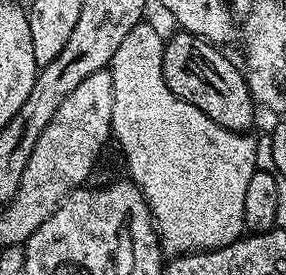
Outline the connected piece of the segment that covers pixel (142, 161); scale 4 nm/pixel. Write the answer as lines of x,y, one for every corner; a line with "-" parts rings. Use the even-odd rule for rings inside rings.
142,21
137,24
127,33
126,38
119,43
119,48
115,51
115,55
112,56
112,63
109,65
108,70
112,75
112,136
115,141
118,141
125,161
127,163
127,169
129,171
128,176
135,185
140,188
141,193
144,195
149,209
153,213
154,222
158,226
158,236
162,244
162,248
171,255
183,254
183,247
189,247
189,245
197,245
197,243
220,243
220,245
229,245
231,242
236,241
237,238
242,236
244,232
244,203
245,203
245,191
247,191
247,185
250,183
251,175
257,171
257,143
251,137
249,133
237,133
230,129
219,127
213,119
208,119
207,115
204,115
203,111
199,111
191,103
187,103
186,100
179,99
177,95
169,87
167,87
166,80
163,79
162,73
162,57
164,49
164,36
161,37
158,29
149,24
148,21
-
177,195
223,195
223,205
217,205
219,211
215,211
215,215
211,217
209,213
207,215
201,215
199,219
217,219
217,239
215,237
205,237
205,235
193,235
195,231
203,231
203,227
199,229
199,223
205,223
205,221
197,221
197,225
193,223
193,215
189,215
189,211
183,209
183,201
177,201

